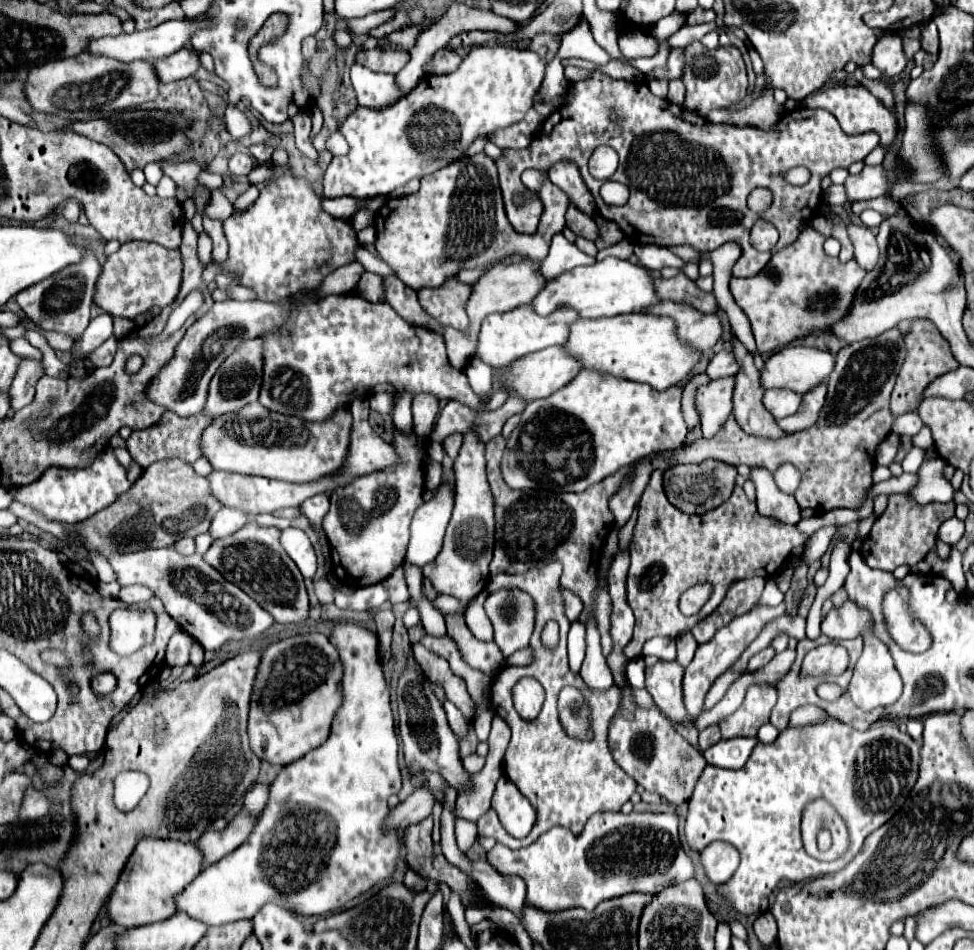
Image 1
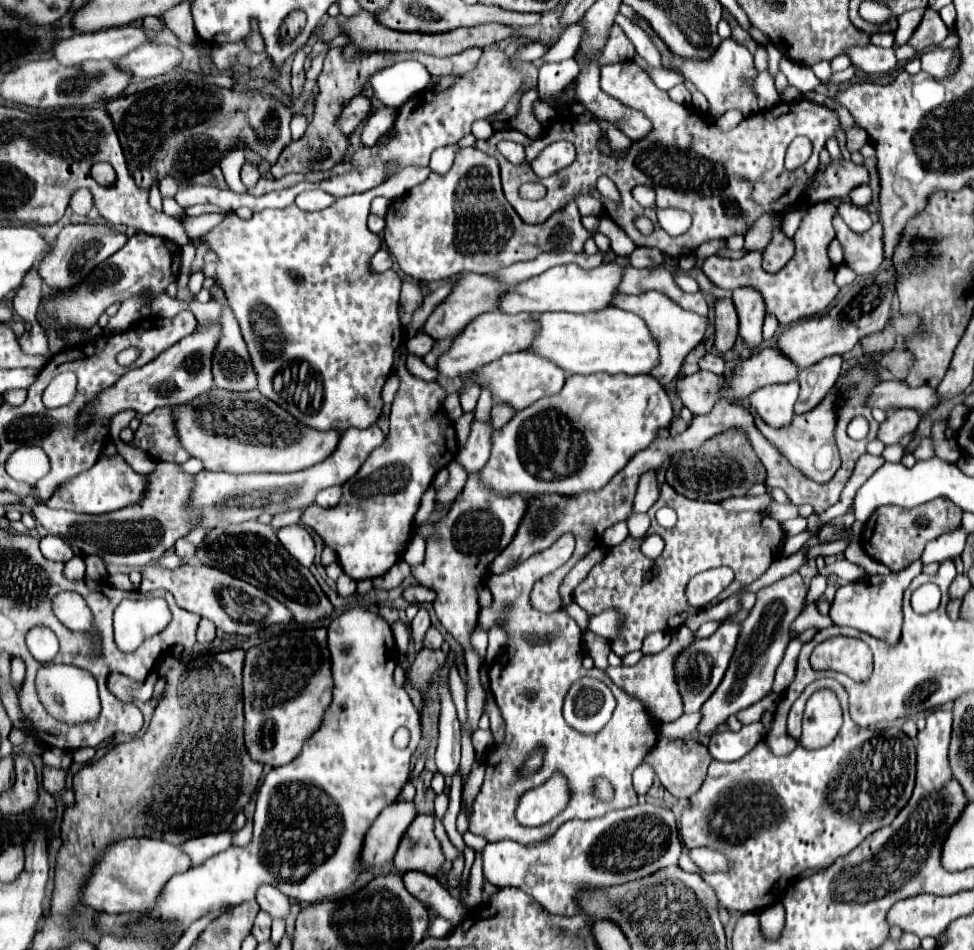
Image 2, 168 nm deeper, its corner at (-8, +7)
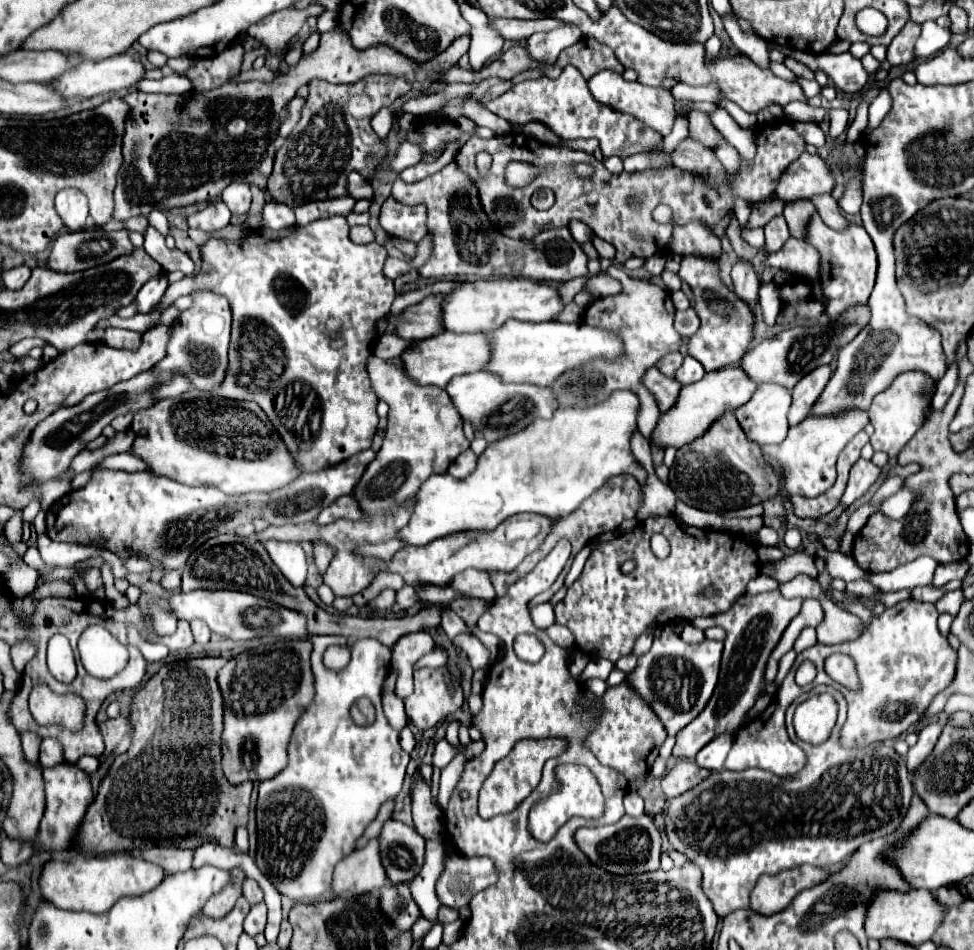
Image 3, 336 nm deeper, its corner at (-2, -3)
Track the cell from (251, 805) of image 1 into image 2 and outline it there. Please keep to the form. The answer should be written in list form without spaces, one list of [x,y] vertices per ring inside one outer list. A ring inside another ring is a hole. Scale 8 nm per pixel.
[[[247,820],[243,829],[232,830],[232,842],[234,846],[245,846],[247,845],[253,836],[253,821]]]

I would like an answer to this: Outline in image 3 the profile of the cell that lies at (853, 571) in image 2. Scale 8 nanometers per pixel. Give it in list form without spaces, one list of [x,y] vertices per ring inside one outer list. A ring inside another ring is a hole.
[[[855,580],[855,582],[847,584],[847,592],[853,592],[855,596],[867,596],[867,594],[875,594],[877,588],[867,584],[865,580]]]

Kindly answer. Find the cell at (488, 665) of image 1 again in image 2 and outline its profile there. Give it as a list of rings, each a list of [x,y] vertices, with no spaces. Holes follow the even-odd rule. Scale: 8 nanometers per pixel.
[[[477,474],[469,476],[463,494],[457,498],[451,512],[443,518],[443,522],[435,526],[437,538],[427,540],[423,562],[411,568],[411,574],[417,580],[417,584],[431,588],[437,594],[433,606],[443,628],[465,648],[467,678],[471,686],[481,684],[479,682],[481,660],[471,652],[471,644],[469,644],[471,630],[477,626],[477,616],[479,616],[475,586],[483,580],[485,568],[489,570],[493,558],[501,550],[505,550],[507,544],[517,534],[517,528],[523,522],[527,508],[529,502],[521,494],[511,498],[497,496],[479,482]]]

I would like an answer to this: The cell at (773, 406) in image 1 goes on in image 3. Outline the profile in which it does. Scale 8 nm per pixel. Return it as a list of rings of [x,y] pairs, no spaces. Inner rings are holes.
[[[761,384],[753,398],[737,408],[735,416],[747,438],[759,446],[779,444],[787,436],[791,392],[779,384]]]

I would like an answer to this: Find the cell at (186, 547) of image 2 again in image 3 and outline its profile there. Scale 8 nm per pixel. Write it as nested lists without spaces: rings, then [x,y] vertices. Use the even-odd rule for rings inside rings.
[[[169,570],[165,572],[165,576],[161,578],[161,586],[165,590],[177,590],[181,586],[181,574],[177,570]]]

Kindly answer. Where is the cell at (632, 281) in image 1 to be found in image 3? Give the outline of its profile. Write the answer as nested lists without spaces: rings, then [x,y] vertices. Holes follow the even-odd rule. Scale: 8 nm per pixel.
[[[525,278],[503,280],[477,280],[461,282],[455,292],[447,294],[443,302],[443,322],[449,332],[493,332],[501,328],[509,318],[527,322],[555,320],[565,308],[561,294],[547,282],[533,282]]]

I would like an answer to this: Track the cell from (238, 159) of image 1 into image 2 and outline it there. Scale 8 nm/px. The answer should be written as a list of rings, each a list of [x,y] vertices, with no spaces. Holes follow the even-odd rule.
[[[243,164],[241,168],[241,182],[247,186],[247,188],[253,188],[259,180],[259,170],[255,164]]]

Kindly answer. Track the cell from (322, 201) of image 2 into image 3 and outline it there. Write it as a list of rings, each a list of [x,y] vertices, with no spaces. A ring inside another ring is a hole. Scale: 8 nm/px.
[[[267,200],[265,206],[263,206],[263,222],[261,222],[261,228],[269,226],[269,228],[289,228],[295,224],[295,212],[293,208],[289,208],[287,204],[283,206],[281,202],[277,200]]]

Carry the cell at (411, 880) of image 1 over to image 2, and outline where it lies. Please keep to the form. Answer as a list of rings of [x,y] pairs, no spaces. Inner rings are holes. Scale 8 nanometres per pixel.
[[[407,872],[403,874],[403,882],[415,898],[419,898],[437,916],[449,920],[453,926],[457,926],[467,914],[467,908],[461,906],[461,902],[453,898],[449,890],[441,886],[435,876],[421,874],[421,872]]]

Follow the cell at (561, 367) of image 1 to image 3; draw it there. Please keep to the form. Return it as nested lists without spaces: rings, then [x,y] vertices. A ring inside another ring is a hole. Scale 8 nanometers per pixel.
[[[485,370],[455,376],[445,390],[451,396],[461,418],[469,420],[473,428],[487,438],[487,442],[495,442],[507,434],[519,432],[537,418],[549,418],[559,406],[551,388],[533,384],[505,384],[499,376],[493,376]]]

